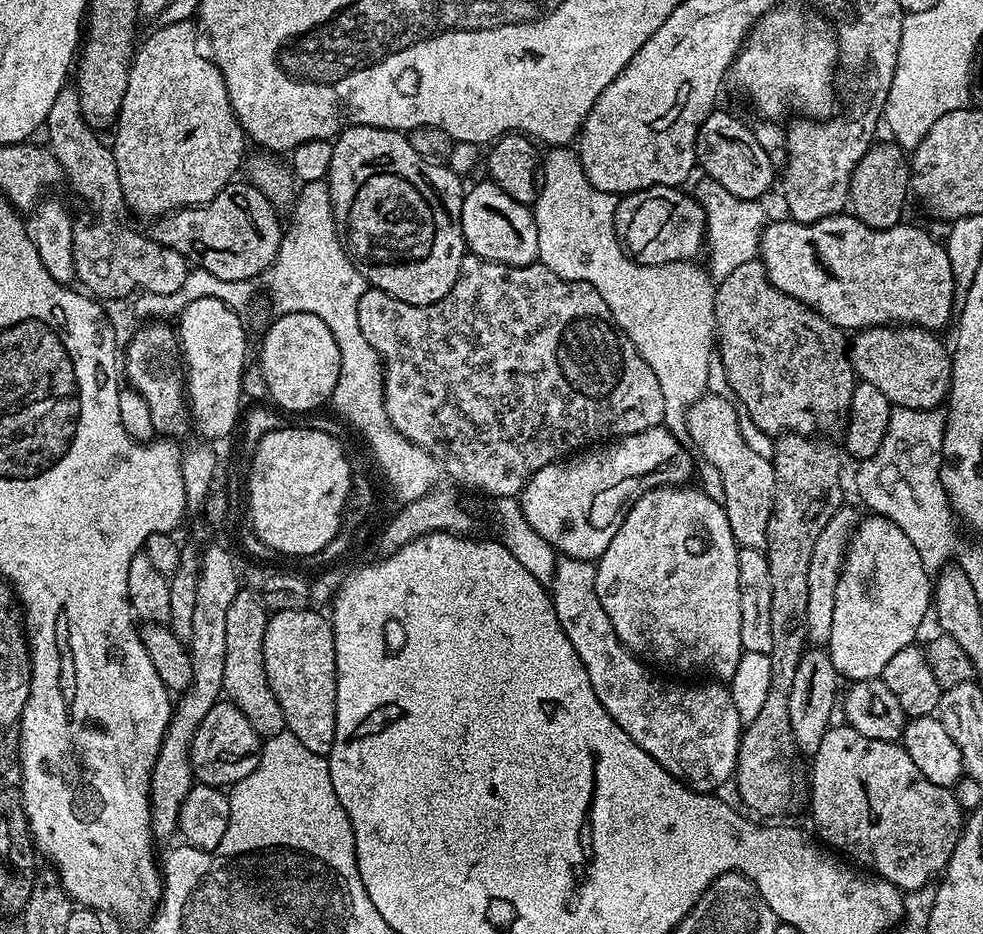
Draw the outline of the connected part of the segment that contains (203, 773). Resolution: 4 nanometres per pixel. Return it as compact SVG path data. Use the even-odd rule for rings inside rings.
M218 702L212 707L210 714L206 714L206 718L202 718L192 739L192 745L188 751L188 757L192 763L192 775L199 783L213 784L215 788L234 785L242 778L246 778L246 774L250 774L254 770L254 766L258 766L261 743L262 737L256 733L254 726L250 726L250 722L246 722L246 718L242 714L242 710L238 710L238 706L234 706L230 702Z

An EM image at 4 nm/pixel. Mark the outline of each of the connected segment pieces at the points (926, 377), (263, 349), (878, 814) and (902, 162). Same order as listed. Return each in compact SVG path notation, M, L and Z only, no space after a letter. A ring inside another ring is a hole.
M881 326L878 328L861 328L851 337L848 344L848 357L857 377L863 383L882 390L892 405L910 410L939 408L947 401L948 387L952 381L952 358L950 348L939 340L935 331L911 326Z
M286 313L275 319L264 332L258 357L271 403L285 413L312 412L327 405L339 380L340 356L334 334L315 314Z
M840 722L829 726L826 734L822 734L822 742L818 742L818 750L810 757L810 764L812 820L820 831L819 839L829 849L843 854L849 861L857 860L852 862L888 880L904 894L933 883L943 873L964 830L966 813L958 806L952 788L934 786L934 782L914 766L903 743L866 738L866 734L858 734L858 730Z
M873 143L854 170L848 191L850 212L871 228L893 228L901 223L903 216L900 215L904 212L908 196L910 200L910 160L899 144L880 143Z

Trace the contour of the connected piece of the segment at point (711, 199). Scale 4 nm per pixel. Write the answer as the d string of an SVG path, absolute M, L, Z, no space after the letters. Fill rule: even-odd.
M700 178L694 189L696 201L704 211L704 227L706 229L706 256L708 252L707 271L713 281L719 282L726 274L738 270L742 262L757 259L760 251L760 236L764 232L766 217L763 203L760 200L738 198L726 190L726 186L718 186L718 182Z

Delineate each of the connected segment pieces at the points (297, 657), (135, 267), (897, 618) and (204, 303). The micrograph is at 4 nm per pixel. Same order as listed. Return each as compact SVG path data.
M315 608L272 612L262 638L262 658L270 690L274 690L278 706L282 706L285 729L292 732L294 738L306 746L306 750L314 750L314 754L327 757L328 751L334 746L336 729L336 651L331 619Z
M66 86L58 98L54 98L54 106L50 106L46 121L47 132L47 147L62 167L65 181L92 211L92 220L75 227L74 266L79 285L81 283L83 289L101 301L116 300L119 296L131 297L137 290L143 290L152 298L179 290L190 271L188 261L178 254L178 250L169 248L163 249L164 260L156 260L158 245L151 235L144 233L143 236L120 221L120 215L126 212L126 205L118 182L114 154L105 141L103 144L96 137L99 135L93 128L84 123L75 87Z
M868 514L857 523L848 551L844 554L844 568L838 578L838 590L834 594L834 622L830 626L830 638L826 651L834 662L834 670L845 681L875 680L883 677L886 662L917 639L924 619L929 619L932 604L933 577L928 577L926 561L914 550L910 538L898 530L894 522L884 516Z
M206 297L198 298L196 301L190 301L178 313L178 344L182 349L182 368L186 373L186 404L190 409L190 416L192 412L192 420L196 423L196 428L204 436L228 436L237 427L238 421L242 416L242 407L240 408L240 400L242 401L242 393L240 390L240 383L242 382L242 374L244 373L246 365L249 363L248 357L248 332L244 329L244 324L240 321L241 313L232 308L228 308L225 302L219 301L218 298Z

